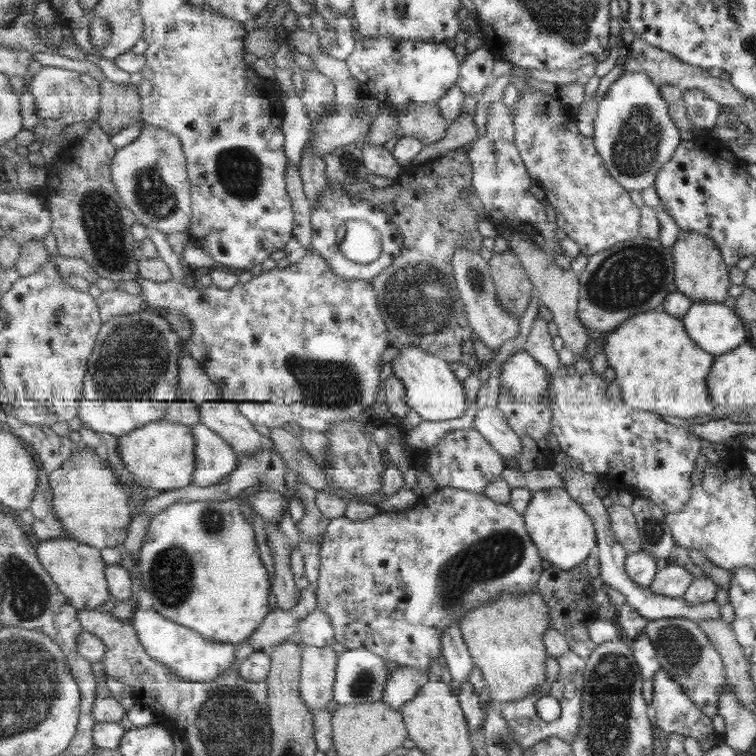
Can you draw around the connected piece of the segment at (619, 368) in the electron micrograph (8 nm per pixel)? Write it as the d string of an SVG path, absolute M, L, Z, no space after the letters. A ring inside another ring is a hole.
M649 310L630 316L621 326L607 334L603 344L607 366L615 373L614 381L621 388L623 404L631 408L673 418L693 419L705 416L715 404L710 400L705 375L713 362L713 355L701 350L686 334L680 319L662 310Z

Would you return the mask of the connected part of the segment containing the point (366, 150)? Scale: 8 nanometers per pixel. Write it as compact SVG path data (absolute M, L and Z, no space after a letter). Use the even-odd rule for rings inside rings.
M365 143L363 146L364 165L370 176L384 176L397 180L403 174L403 166L398 163L391 151L391 145Z

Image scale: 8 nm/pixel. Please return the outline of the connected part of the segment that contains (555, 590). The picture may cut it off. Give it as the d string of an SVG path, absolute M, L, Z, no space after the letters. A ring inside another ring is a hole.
M583 562L569 570L551 565L544 570L542 578L539 579L538 586L535 589L544 597L547 606L549 606L554 627L565 635L567 642L570 644L570 650L583 659L592 653L595 646L587 632L588 624L591 622L595 610L593 596L596 594L596 590L592 588L590 582L591 578L587 574Z

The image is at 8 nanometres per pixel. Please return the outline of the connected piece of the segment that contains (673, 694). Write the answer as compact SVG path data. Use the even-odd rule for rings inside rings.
M659 668L652 678L652 699L649 706L655 710L656 728L664 734L679 734L682 740L686 737L694 738L698 744L702 739L715 740L713 746L719 746L722 742L722 735L719 735L711 725L711 717L705 716L682 691L682 688L674 680L671 680L667 673Z

